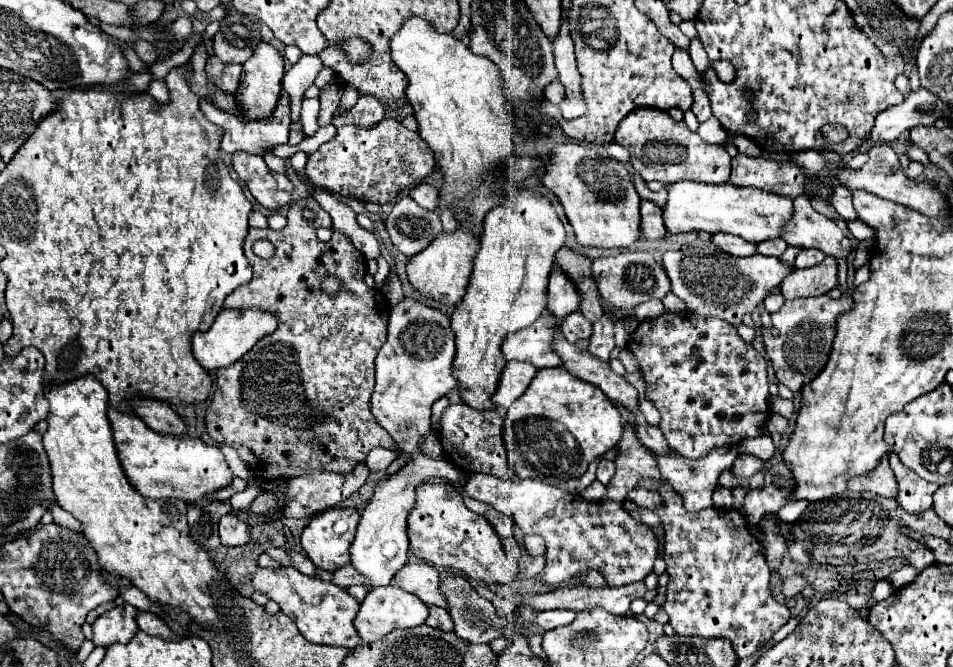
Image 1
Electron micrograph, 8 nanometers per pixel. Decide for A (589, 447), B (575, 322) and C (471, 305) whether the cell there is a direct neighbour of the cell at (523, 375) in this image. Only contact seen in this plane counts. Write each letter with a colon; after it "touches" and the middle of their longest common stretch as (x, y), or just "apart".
A: touches (523, 392)
B: apart
C: touches (497, 386)

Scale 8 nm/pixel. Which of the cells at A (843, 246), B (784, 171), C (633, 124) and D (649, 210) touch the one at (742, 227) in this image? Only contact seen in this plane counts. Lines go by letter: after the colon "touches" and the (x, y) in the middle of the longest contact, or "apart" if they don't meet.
A: touches (788, 219)
B: touches (760, 189)
C: touches (697, 181)
D: touches (662, 220)

